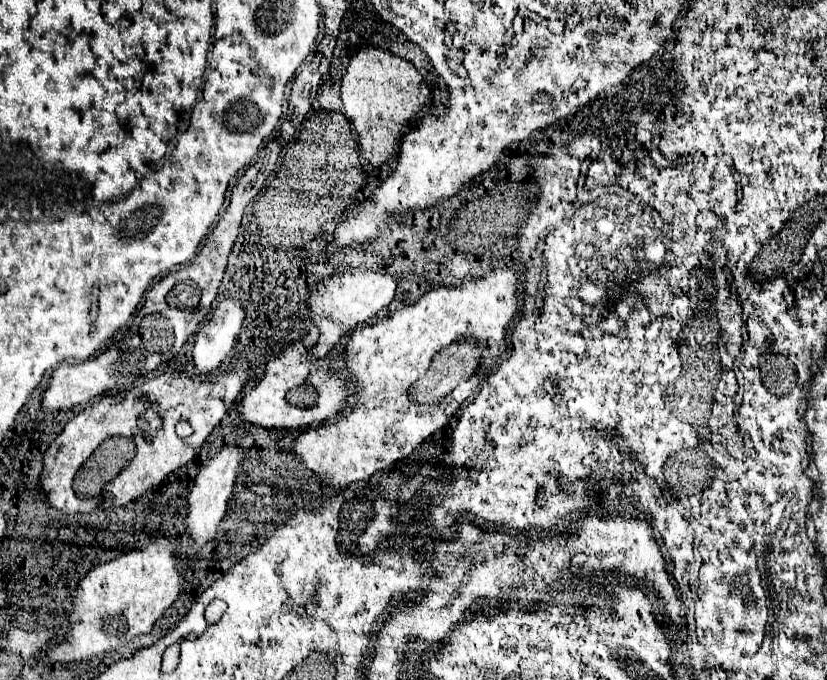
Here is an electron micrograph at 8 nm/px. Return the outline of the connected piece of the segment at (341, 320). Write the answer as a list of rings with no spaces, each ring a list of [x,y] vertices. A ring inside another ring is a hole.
[[[355,270],[355,272],[345,272],[339,274],[335,272],[325,284],[313,286],[311,296],[307,300],[309,316],[315,326],[319,326],[321,336],[319,342],[311,348],[311,354],[315,358],[325,358],[337,342],[355,330],[357,326],[369,322],[377,312],[389,306],[397,290],[397,280],[391,274],[381,274],[381,272],[371,272],[371,270]]]

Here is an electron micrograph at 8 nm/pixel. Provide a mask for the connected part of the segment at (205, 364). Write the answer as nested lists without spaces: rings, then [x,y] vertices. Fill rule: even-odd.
[[[223,300],[209,320],[205,320],[197,332],[193,362],[197,374],[207,374],[219,368],[231,354],[237,334],[245,322],[245,308],[241,300]]]

